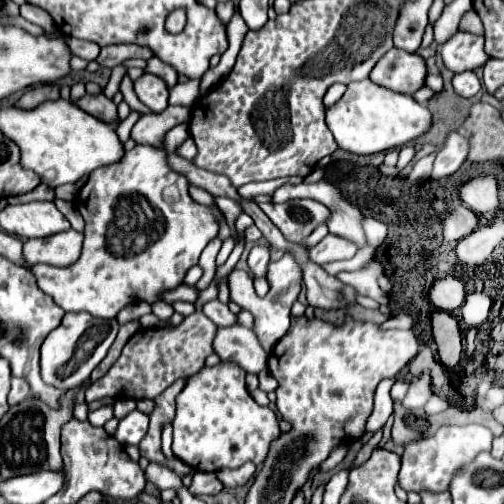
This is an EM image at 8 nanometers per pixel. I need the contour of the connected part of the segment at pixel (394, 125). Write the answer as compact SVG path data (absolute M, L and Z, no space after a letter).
M370 79L350 83L342 99L332 107L326 107L326 125L332 131L336 145L356 155L370 155L400 147L426 133L430 123L430 111L416 103L410 95L380 87Z

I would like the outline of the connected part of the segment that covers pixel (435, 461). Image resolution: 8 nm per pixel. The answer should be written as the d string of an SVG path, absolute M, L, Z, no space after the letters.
M444 425L432 437L422 437L404 445L402 453L402 469L400 469L400 485L404 491L446 491L456 471L474 459L480 451L490 451L494 435L484 425Z

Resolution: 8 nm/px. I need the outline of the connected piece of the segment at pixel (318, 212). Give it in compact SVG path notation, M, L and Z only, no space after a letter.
M292 199L286 203L258 203L258 207L292 243L304 243L306 237L330 217L330 209L312 199Z

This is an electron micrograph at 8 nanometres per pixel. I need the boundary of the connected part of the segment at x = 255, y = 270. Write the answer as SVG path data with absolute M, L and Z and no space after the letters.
M256 245L256 247L252 247L252 251L248 255L248 267L250 267L254 279L266 275L268 261L270 261L270 249L268 249L268 245Z

